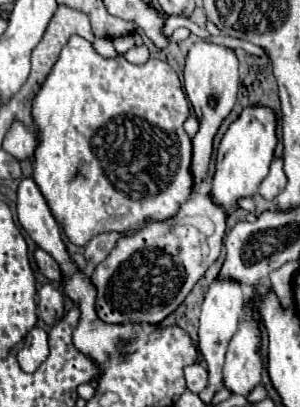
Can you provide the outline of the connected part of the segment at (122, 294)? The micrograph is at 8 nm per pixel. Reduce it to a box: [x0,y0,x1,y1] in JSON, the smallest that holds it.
[90,193,226,325]

